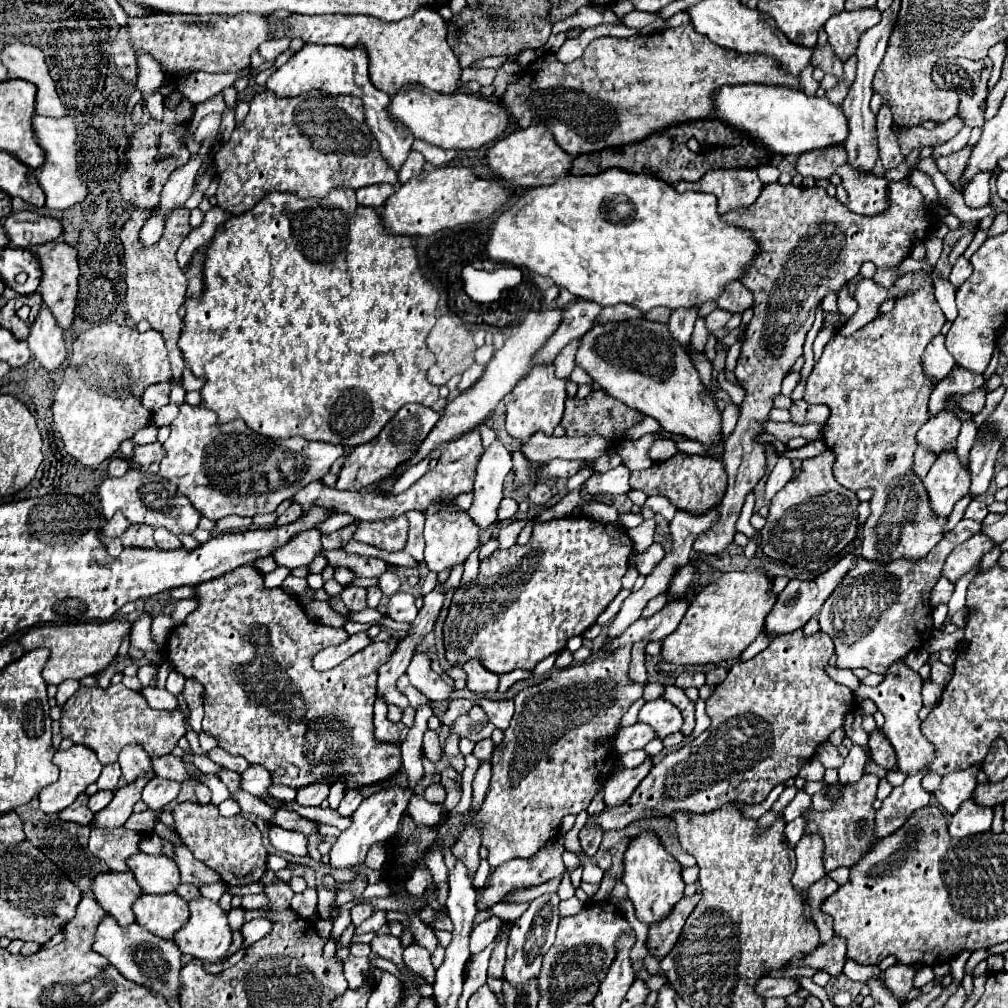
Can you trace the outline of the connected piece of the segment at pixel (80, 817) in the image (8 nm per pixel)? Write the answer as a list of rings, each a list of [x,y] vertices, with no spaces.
[[[86,793],[78,795],[78,799],[72,805],[68,805],[64,811],[60,811],[58,817],[64,821],[74,821],[78,825],[88,825],[94,817],[94,813],[88,809],[88,795]]]

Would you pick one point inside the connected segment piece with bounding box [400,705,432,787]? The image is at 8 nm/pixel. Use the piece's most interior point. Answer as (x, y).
(411, 747)

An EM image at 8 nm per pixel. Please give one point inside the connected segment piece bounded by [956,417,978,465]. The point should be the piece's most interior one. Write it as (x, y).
(968, 432)

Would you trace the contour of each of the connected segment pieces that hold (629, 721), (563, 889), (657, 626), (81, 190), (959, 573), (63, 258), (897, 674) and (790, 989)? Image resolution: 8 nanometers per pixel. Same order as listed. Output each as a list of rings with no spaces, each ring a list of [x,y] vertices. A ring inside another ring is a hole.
[[[640,697],[640,699],[636,699],[632,705],[630,705],[630,709],[624,713],[624,717],[622,717],[622,721],[620,721],[620,727],[630,727],[630,725],[634,725],[638,719],[636,719],[636,715],[638,715],[638,711],[640,711],[640,707],[644,705],[644,699]]]
[[[568,873],[562,875],[562,883],[560,883],[560,887],[558,887],[558,897],[560,897],[560,899],[570,899],[570,897],[574,897],[574,885],[572,885]]]
[[[680,599],[680,601],[668,602],[662,608],[662,611],[650,618],[640,617],[620,637],[610,641],[608,651],[613,652],[616,647],[626,645],[626,643],[634,645],[636,641],[646,641],[646,643],[662,641],[666,635],[670,635],[678,627],[678,623],[682,621],[686,609],[688,609],[688,601]]]
[[[38,113],[32,115],[32,129],[34,135],[44,149],[44,165],[34,171],[40,189],[46,193],[46,207],[50,209],[68,209],[80,203],[86,197],[86,187],[78,177],[76,171],[76,125],[72,117],[40,117]]]
[[[984,533],[972,535],[968,541],[958,545],[948,555],[944,569],[942,569],[942,577],[946,577],[950,583],[960,581],[968,571],[972,571],[980,563],[982,555],[992,551],[994,547],[996,547],[996,543],[992,539],[988,539]]]
[[[50,241],[48,245],[34,247],[34,253],[42,269],[42,281],[40,281],[38,293],[42,295],[42,301],[48,305],[52,315],[56,317],[58,325],[62,329],[68,329],[74,319],[74,307],[76,307],[76,295],[78,295],[78,275],[80,275],[76,249],[64,241]]]
[[[900,659],[888,669],[886,679],[880,685],[868,687],[861,684],[854,691],[854,697],[859,704],[868,697],[876,703],[878,711],[882,711],[882,715],[886,717],[882,731],[888,737],[888,741],[892,743],[892,747],[896,751],[896,767],[904,775],[912,775],[912,773],[926,775],[930,771],[930,763],[934,761],[934,751],[936,751],[936,749],[932,749],[932,743],[920,733],[920,719],[918,719],[918,711],[922,707],[920,689],[922,689],[922,677],[918,673],[914,673],[912,669],[908,669]]]
[[[760,977],[756,981],[756,995],[760,997],[788,997],[800,989],[800,983],[796,979],[772,979],[772,977]]]

